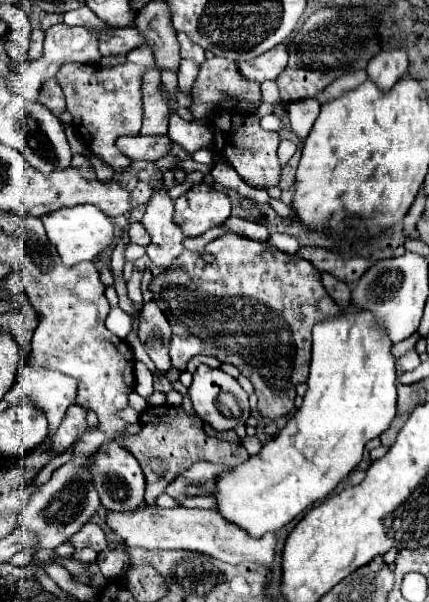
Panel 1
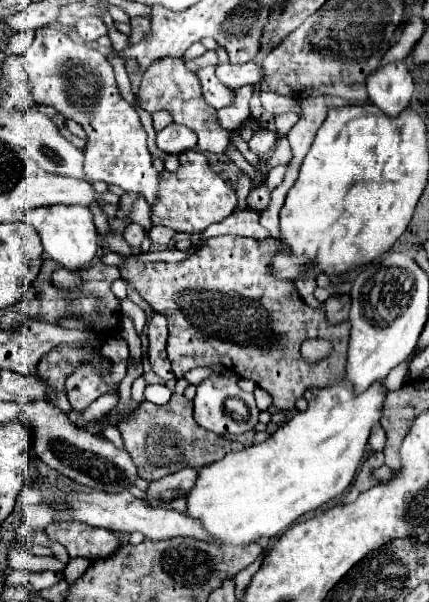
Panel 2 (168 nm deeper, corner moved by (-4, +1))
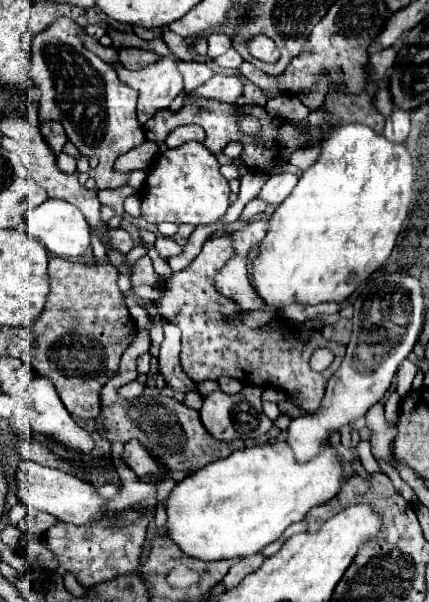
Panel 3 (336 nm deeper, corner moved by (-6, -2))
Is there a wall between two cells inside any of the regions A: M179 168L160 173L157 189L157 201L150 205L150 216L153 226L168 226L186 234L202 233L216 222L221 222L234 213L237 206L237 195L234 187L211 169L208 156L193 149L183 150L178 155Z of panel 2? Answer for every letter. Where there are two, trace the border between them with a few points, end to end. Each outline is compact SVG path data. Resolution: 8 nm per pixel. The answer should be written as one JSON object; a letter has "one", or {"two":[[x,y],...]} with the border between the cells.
{"A":"one"}

